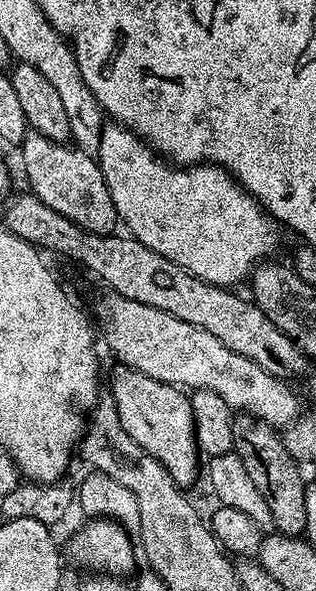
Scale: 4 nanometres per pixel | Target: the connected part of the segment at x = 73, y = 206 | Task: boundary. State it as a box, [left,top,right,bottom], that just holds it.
[20,130,119,235]

